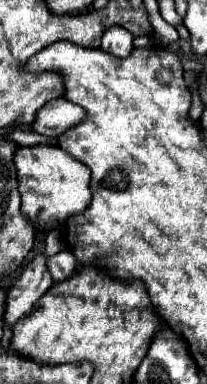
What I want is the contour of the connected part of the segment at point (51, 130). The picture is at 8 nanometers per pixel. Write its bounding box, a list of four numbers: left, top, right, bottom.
[32,96,86,138]

